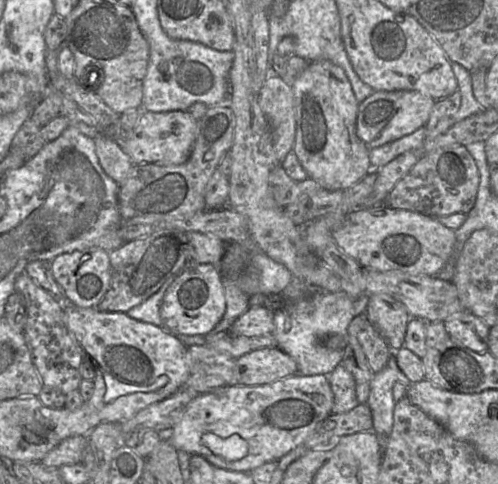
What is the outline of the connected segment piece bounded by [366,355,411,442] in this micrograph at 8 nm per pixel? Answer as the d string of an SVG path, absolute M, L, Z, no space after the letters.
M391 355L386 366L372 376L370 393L366 402L372 413L373 431L384 442L393 427L396 405L396 400L393 397L393 387L396 382L401 382L407 387L411 384L398 367L394 356Z

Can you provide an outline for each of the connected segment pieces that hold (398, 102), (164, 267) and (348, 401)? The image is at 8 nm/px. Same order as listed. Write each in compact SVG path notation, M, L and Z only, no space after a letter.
M376 91L358 105L356 133L371 150L426 125L435 101L416 91Z
M161 231L125 242L109 255L111 283L95 308L102 312L127 312L154 294L170 276L189 267L192 246L186 232Z
M342 364L329 374L329 383L333 392L332 414L349 412L359 404L355 380Z

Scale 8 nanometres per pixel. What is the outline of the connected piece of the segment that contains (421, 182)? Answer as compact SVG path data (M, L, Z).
M452 145L423 155L400 179L384 204L432 217L468 214L474 207L480 177L476 162L464 145Z

